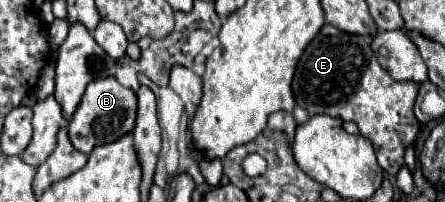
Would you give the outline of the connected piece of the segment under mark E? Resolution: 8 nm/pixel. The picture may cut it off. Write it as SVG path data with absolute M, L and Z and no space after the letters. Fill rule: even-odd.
M325 25L317 37L309 43L305 53L301 55L293 79L293 95L295 103L309 111L309 115L331 115L341 121L353 121L359 127L359 133L367 137L377 153L377 161L383 171L387 171L391 177L397 175L397 171L405 165L403 155L407 147L413 147L417 141L417 135L421 131L421 123L413 115L413 105L417 99L419 85L413 81L399 83L391 79L391 75L377 63L375 53L371 51L371 39L361 35L351 35L345 31L339 31L333 25Z

